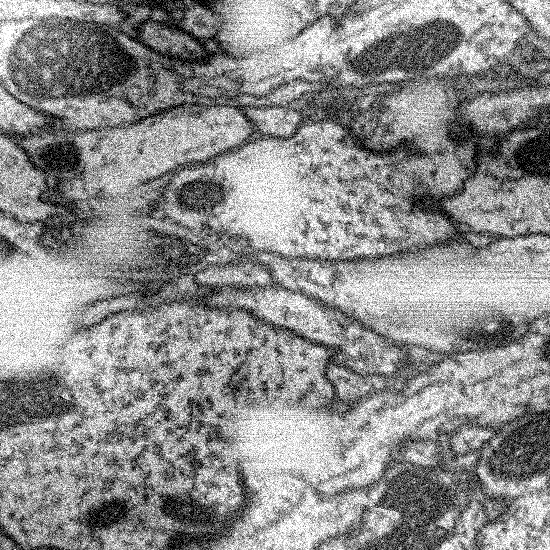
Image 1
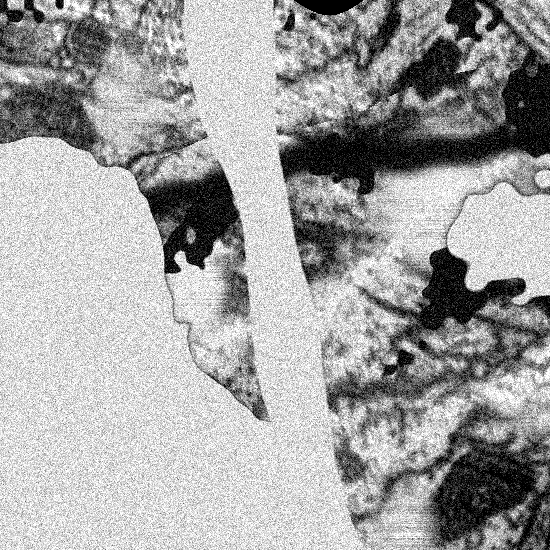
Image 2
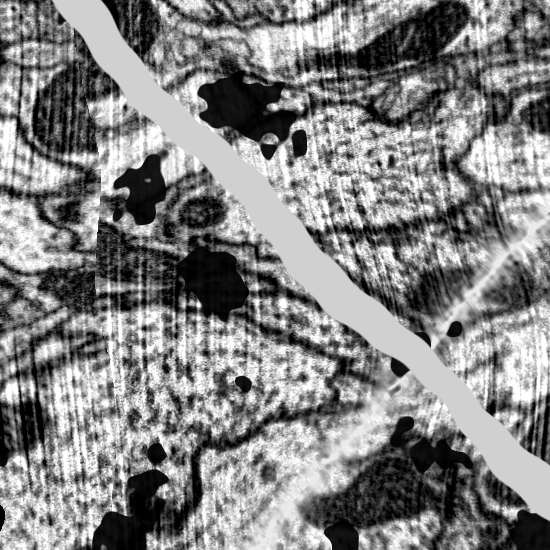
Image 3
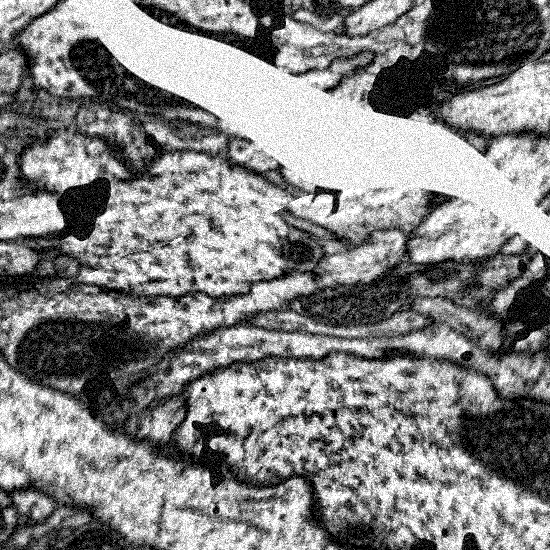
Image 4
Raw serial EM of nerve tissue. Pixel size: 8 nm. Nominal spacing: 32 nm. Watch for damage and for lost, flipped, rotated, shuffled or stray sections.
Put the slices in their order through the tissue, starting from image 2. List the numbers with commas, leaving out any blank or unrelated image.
2, 1, 3, 4

